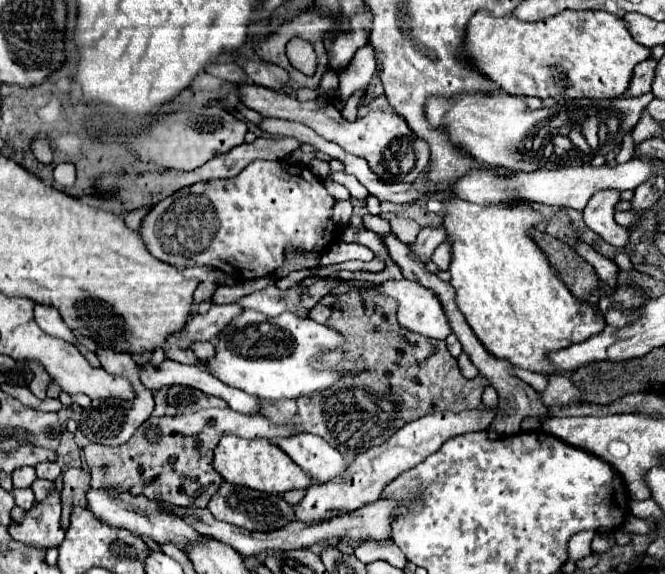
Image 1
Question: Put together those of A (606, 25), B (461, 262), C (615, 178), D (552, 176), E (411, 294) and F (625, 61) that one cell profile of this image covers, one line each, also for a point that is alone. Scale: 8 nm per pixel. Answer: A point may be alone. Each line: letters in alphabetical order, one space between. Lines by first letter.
A F
B
C D
E

